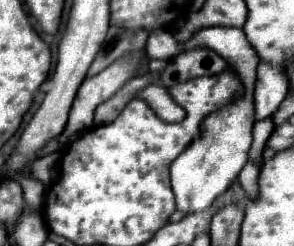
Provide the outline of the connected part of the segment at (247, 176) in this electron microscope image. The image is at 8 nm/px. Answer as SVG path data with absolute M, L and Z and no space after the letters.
M248 162L242 168L240 176L238 176L238 182L246 190L246 194L250 196L250 200L258 200L258 174L260 174L260 168L256 168L256 164Z

